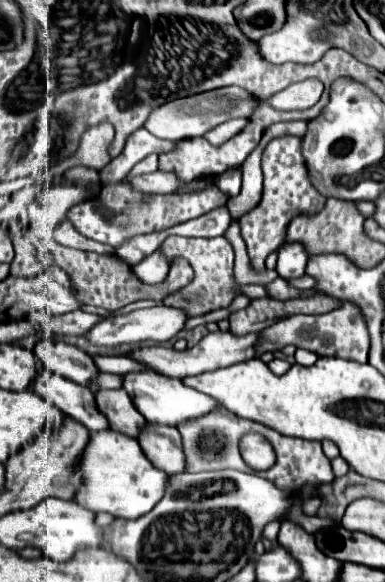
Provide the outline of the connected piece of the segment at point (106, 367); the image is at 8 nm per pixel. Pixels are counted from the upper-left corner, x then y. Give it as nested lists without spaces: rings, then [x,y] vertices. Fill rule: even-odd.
[[[92,356],[92,360],[96,360],[96,368],[100,368],[100,372],[110,372],[110,374],[120,374],[120,376],[146,368],[144,364],[128,356]]]

